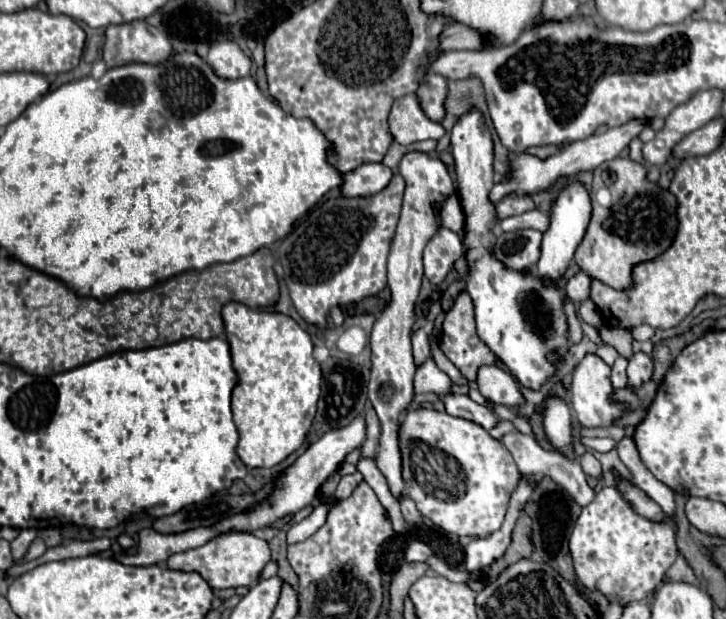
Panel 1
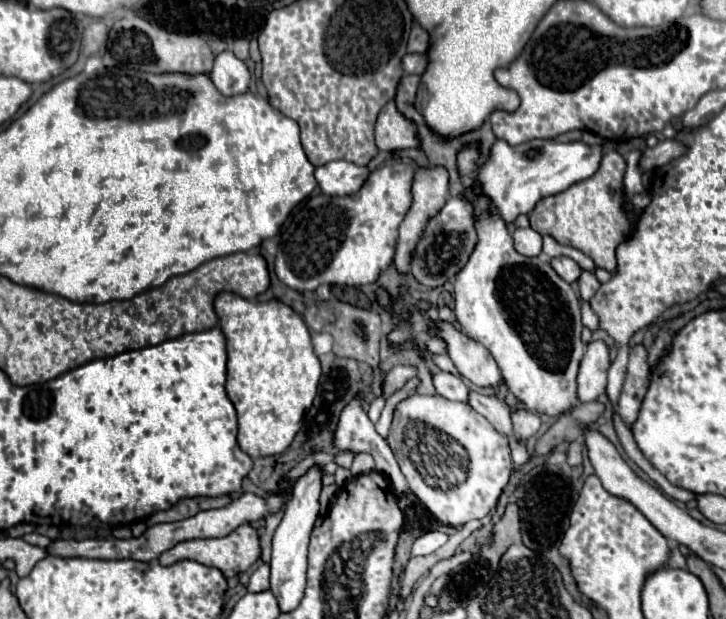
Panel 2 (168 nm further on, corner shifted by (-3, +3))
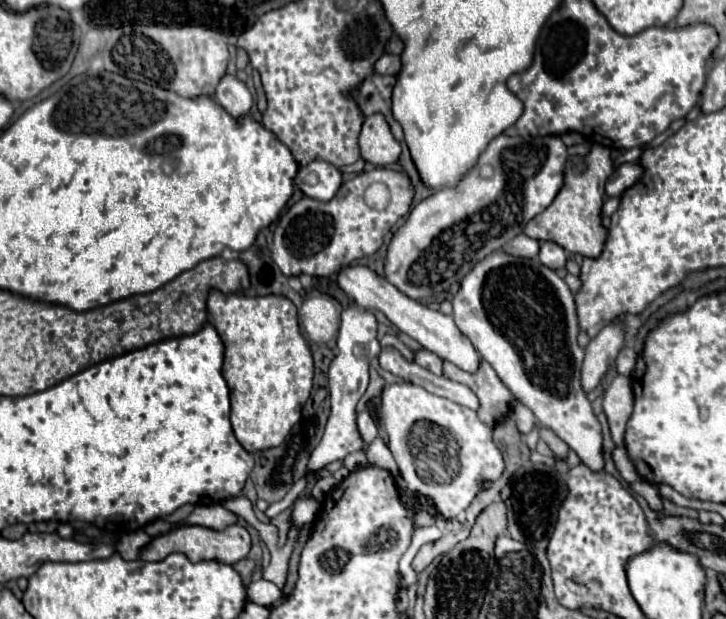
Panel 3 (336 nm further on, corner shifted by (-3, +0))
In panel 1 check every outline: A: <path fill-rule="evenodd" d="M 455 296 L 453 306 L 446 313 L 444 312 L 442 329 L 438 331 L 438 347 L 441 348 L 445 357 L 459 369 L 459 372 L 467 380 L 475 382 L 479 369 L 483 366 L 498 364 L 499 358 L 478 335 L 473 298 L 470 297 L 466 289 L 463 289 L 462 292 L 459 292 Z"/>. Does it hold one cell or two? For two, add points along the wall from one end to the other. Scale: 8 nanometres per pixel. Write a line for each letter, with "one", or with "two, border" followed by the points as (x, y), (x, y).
A: one

